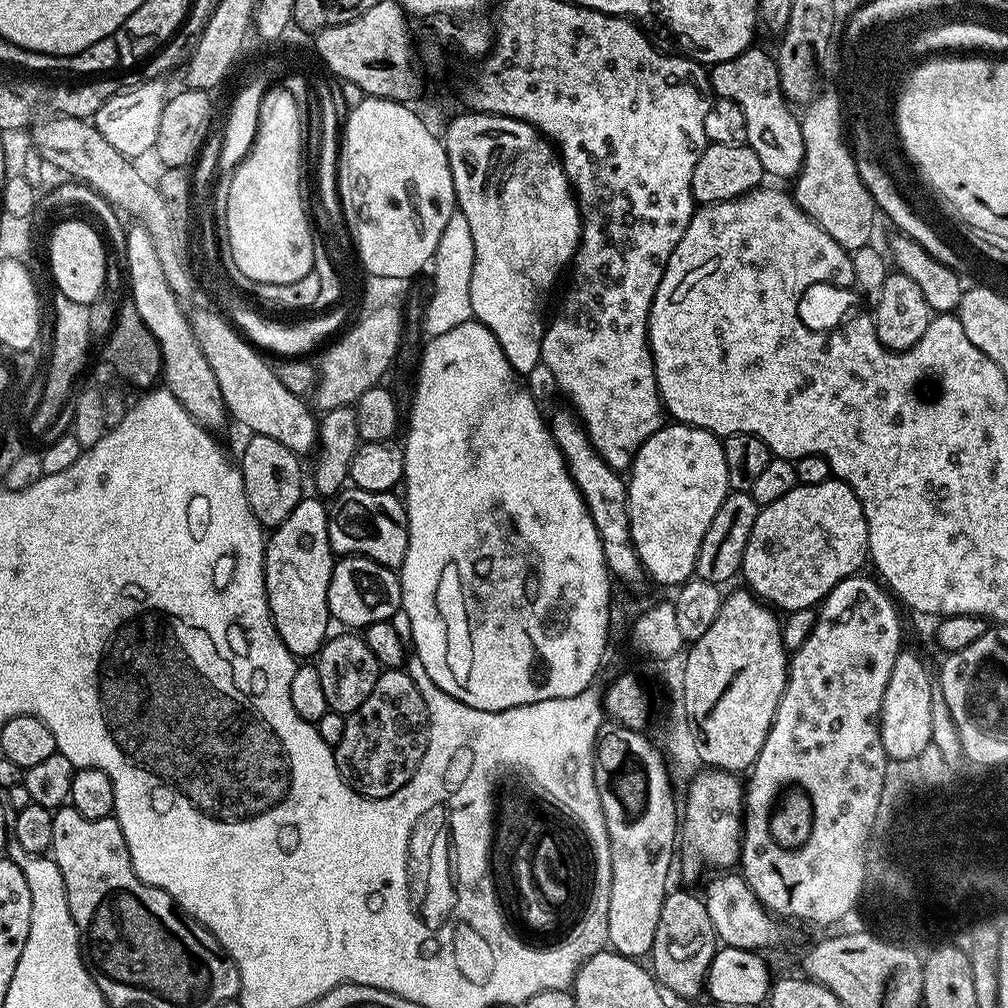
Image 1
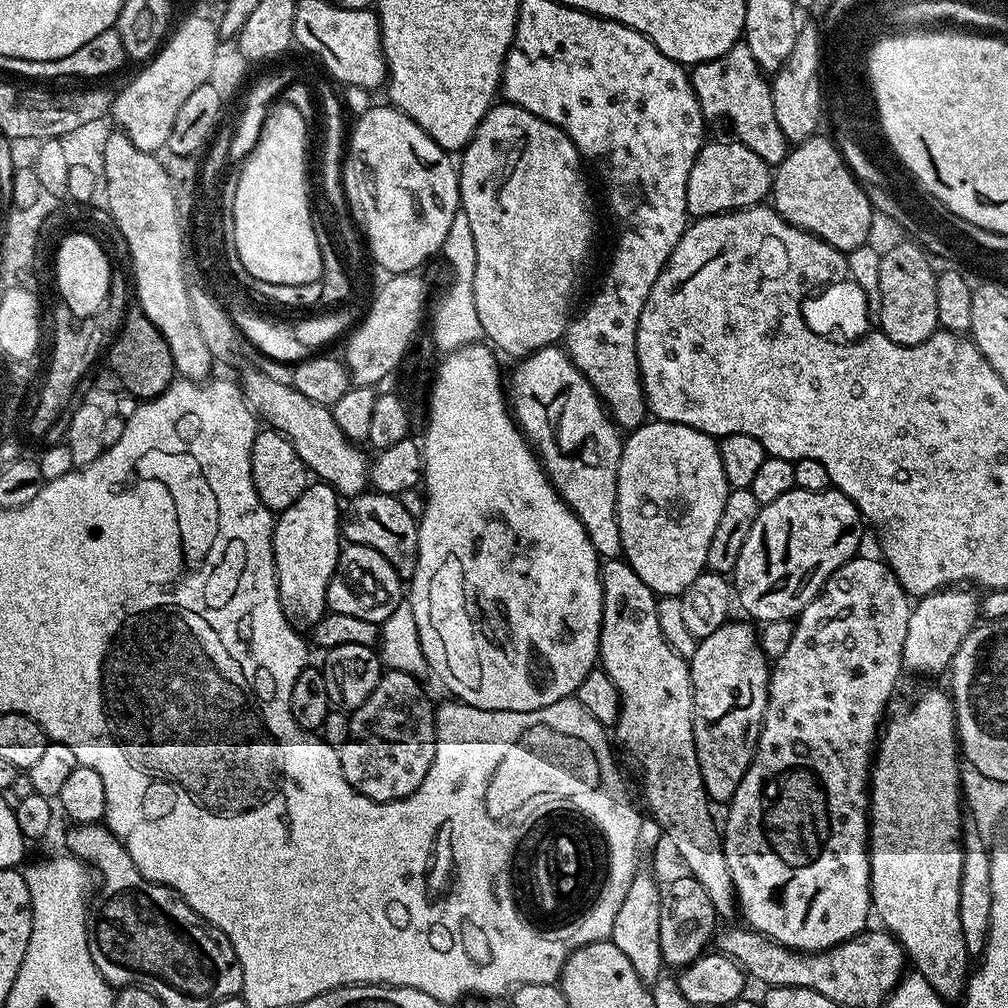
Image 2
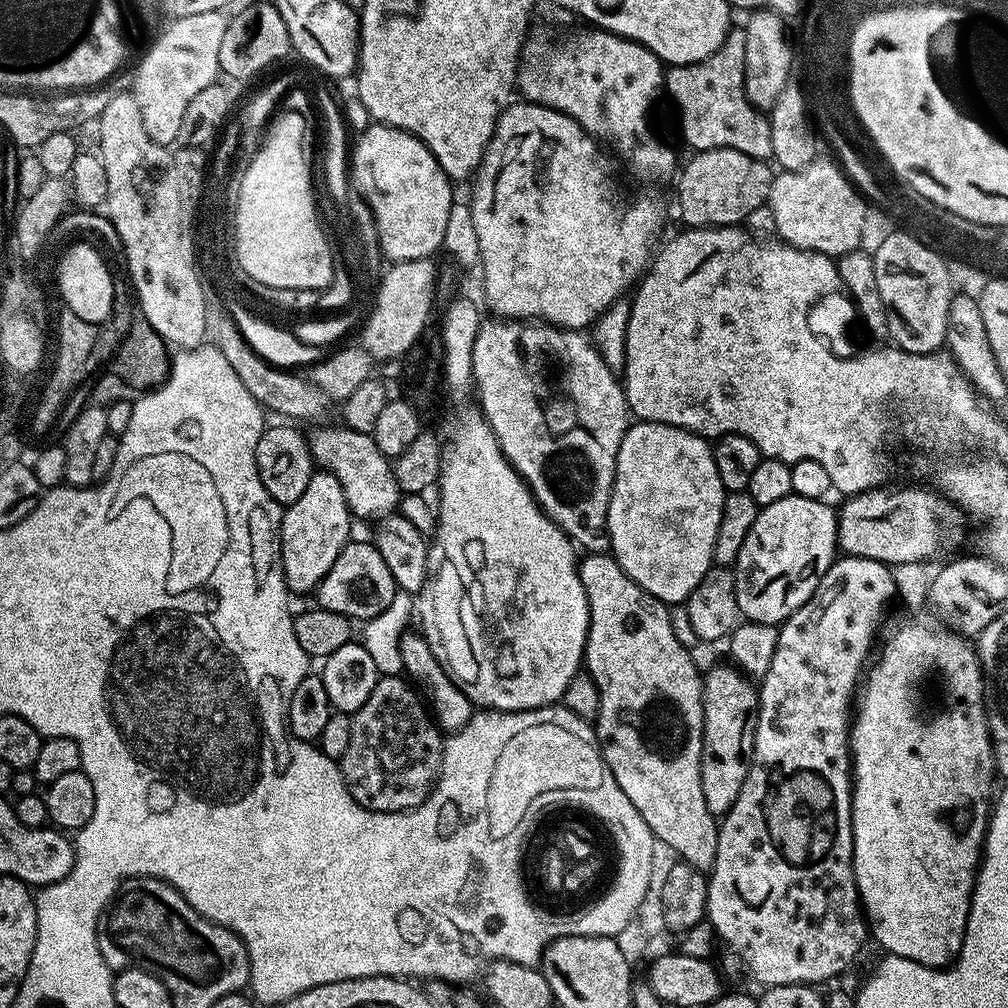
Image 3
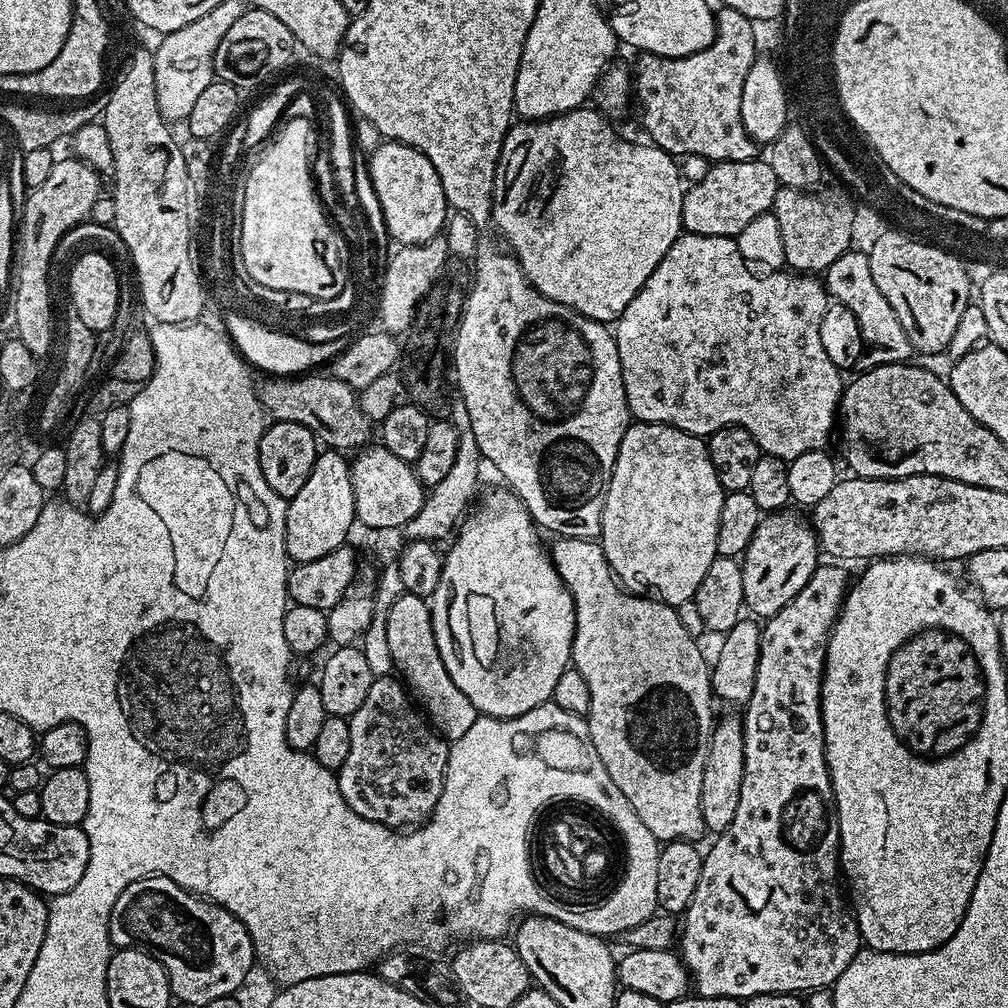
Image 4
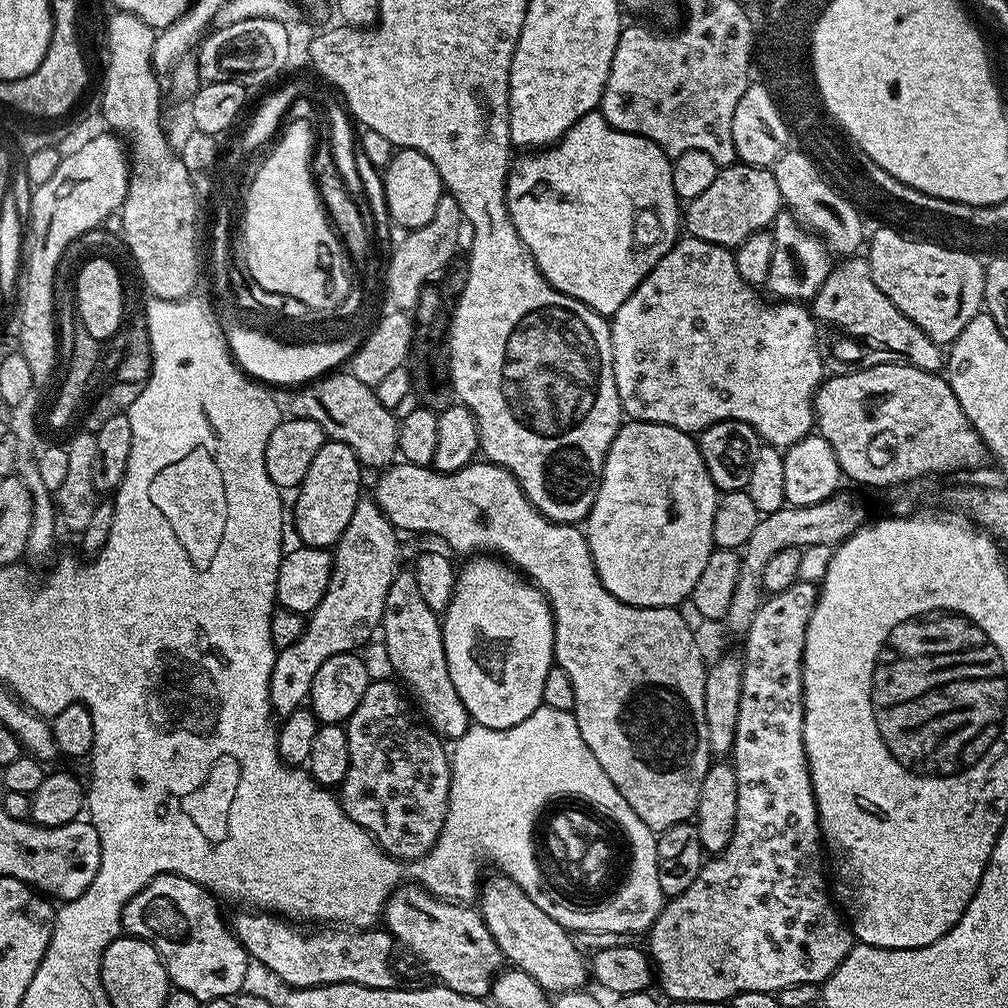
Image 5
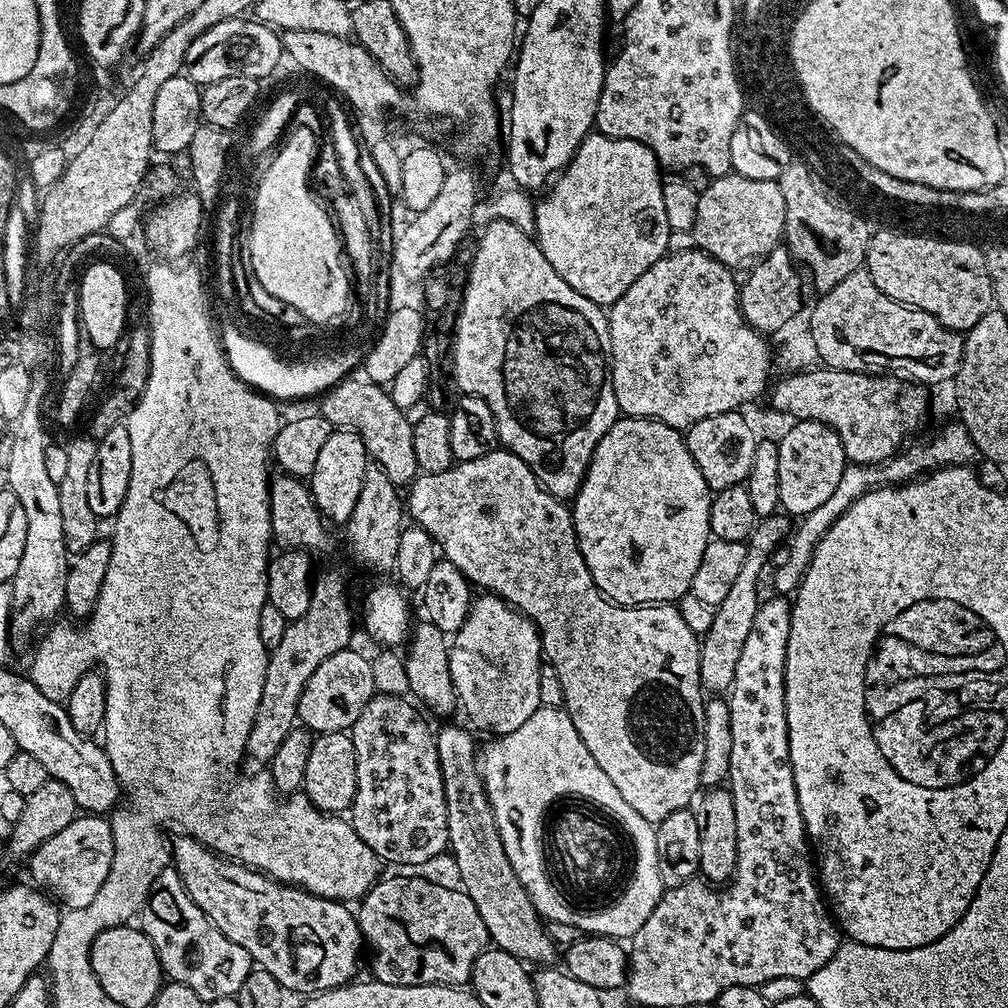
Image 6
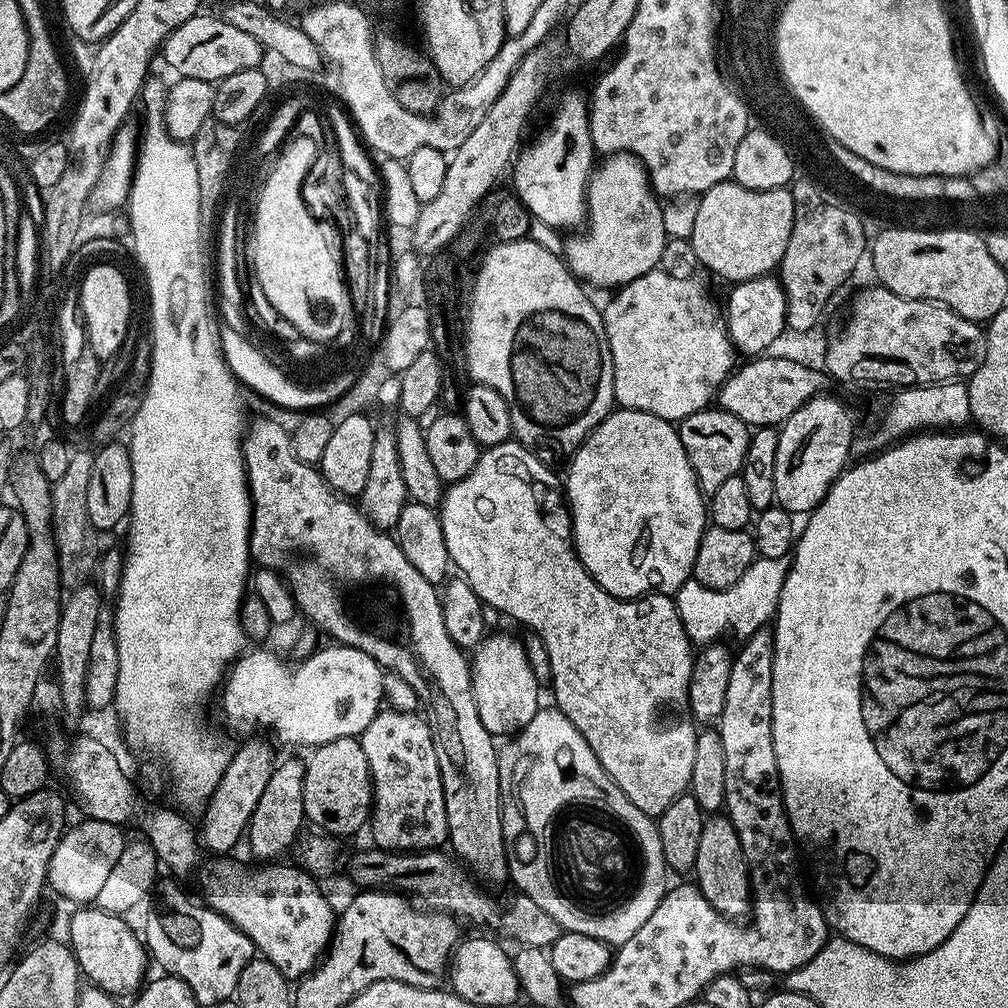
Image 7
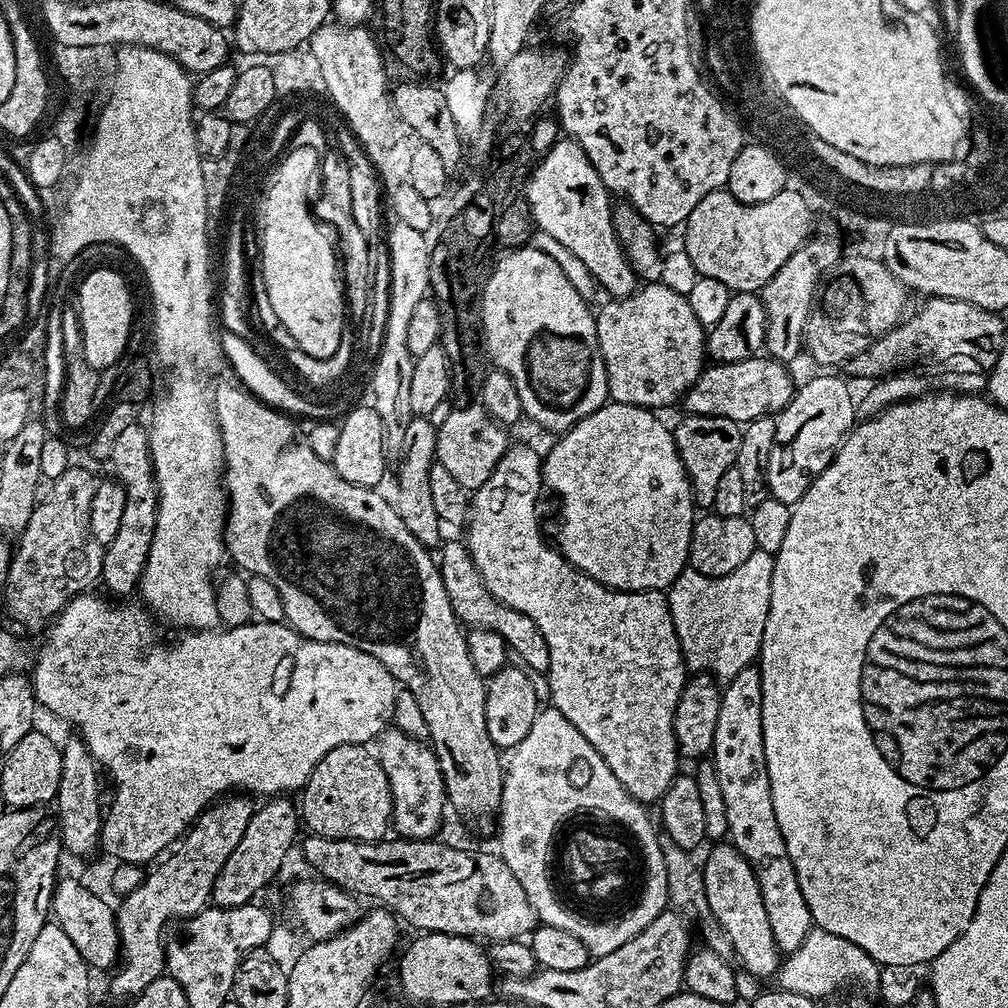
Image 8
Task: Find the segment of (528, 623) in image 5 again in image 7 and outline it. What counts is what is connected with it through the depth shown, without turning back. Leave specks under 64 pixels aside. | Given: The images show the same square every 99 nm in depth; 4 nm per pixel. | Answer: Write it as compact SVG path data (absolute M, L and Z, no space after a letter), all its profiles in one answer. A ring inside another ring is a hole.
M485 635L484 641L479 648L475 649L474 655L471 657L470 667L472 669L472 693L474 702L478 706L478 718L482 718L482 726L486 726L486 730L493 738L511 737L526 727L534 718L534 714L540 711L542 685L534 678L534 670L530 670L526 650L519 639L516 641L512 636Z

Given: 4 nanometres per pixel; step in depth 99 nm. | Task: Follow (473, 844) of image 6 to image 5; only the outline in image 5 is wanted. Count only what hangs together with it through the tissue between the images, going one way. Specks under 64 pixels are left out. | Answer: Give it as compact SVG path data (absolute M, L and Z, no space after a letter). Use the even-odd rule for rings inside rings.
M495 874L483 881L478 892L478 911L483 916L494 942L502 950L505 961L513 969L530 974L549 994L575 992L585 987L584 979L589 979L590 968L573 933L557 920L550 918L546 910L538 907L509 876Z

